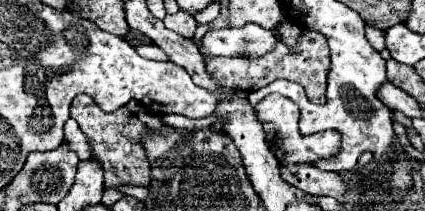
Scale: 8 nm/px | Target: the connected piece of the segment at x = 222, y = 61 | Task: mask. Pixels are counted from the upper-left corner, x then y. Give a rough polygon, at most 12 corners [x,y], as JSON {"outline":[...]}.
{"outline":[[313,29],[265,57],[215,57],[223,87],[257,91],[275,79],[325,103],[329,45]]}

